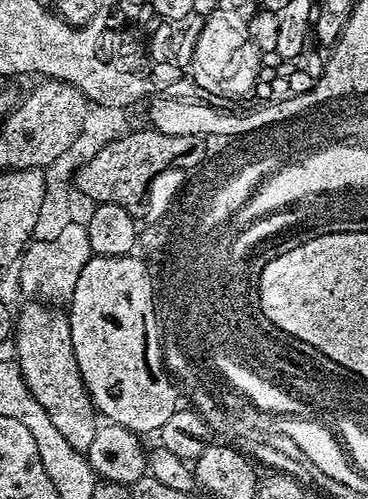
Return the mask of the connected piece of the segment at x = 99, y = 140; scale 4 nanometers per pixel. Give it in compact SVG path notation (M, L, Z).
M89 104L87 113L83 117L82 129L79 130L78 137L62 157L56 157L54 161L46 167L44 172L44 191L41 212L38 213L37 224L34 227L34 241L54 241L66 229L66 227L76 221L76 215L72 209L72 195L74 189L71 181L75 178L75 172L86 161L90 161L98 153L99 149L104 148L110 141L117 139L126 130L126 109L116 107L106 107L104 105Z

